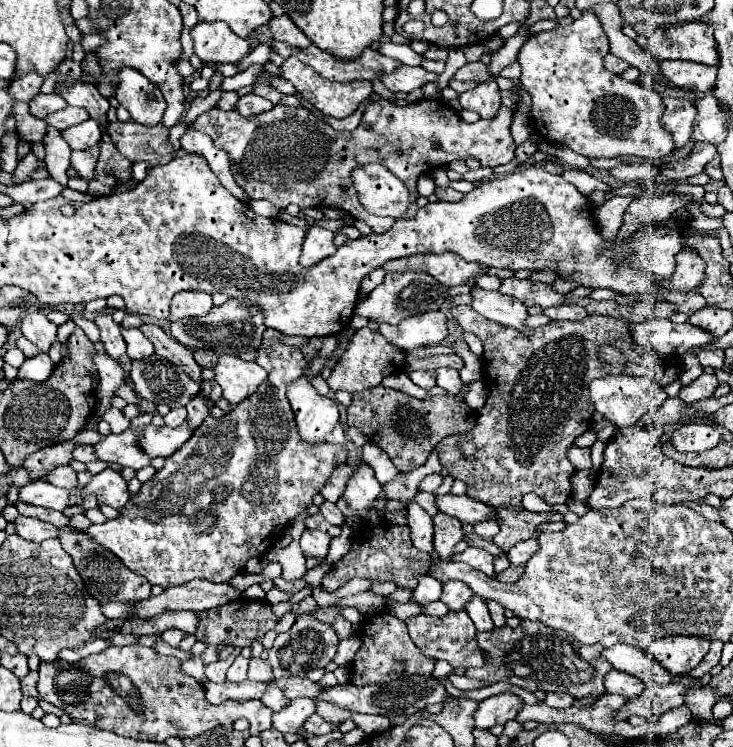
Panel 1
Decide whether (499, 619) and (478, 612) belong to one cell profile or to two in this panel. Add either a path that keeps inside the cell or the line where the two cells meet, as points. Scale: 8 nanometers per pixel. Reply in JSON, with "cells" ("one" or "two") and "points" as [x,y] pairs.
{"cells":"two","points":[[487,601],[487,606],[489,607],[490,617],[492,623],[494,624],[494,627]]}

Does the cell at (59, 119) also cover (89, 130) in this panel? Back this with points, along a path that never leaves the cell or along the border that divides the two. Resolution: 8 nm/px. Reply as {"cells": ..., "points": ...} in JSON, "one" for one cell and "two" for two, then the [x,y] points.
{"cells":"two","points":[[61,131],[63,131],[65,128],[70,128],[75,124],[80,124],[81,122],[88,120],[90,117]]}

